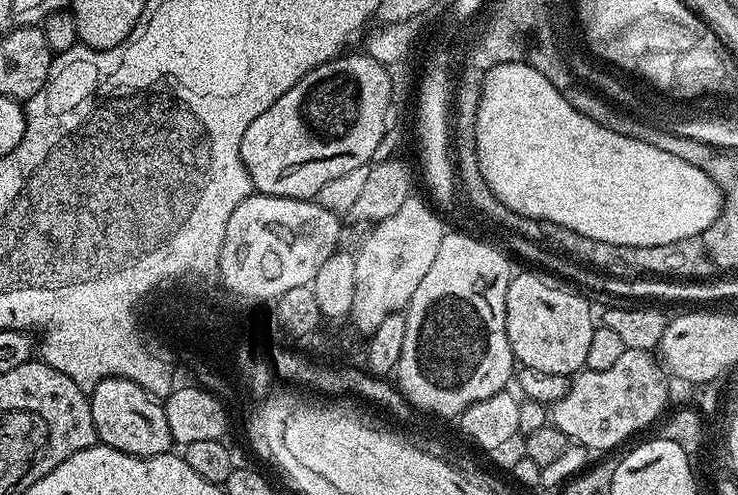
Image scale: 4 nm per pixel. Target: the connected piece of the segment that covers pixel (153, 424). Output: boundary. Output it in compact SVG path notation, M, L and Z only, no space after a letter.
M107 376L91 389L90 399L99 443L131 456L163 456L173 451L174 441L170 434L170 422L166 422L163 403L138 386L138 382L121 376Z

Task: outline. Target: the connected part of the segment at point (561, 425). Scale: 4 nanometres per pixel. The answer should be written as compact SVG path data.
M625 348L621 357L618 358L617 362L614 362L614 365L610 366L607 370L581 370L571 377L568 389L566 394L559 402L554 405L551 405L550 408L550 424L551 427L562 430L562 434L566 434L569 438L569 441L573 445L587 448L589 453L604 454L610 451L613 451L614 447L620 445L622 442L626 441L630 436L638 433L640 430L648 427L664 410L666 402L668 400L668 386L666 380L661 376L662 373L661 365L659 361L649 352L634 350L633 348Z

